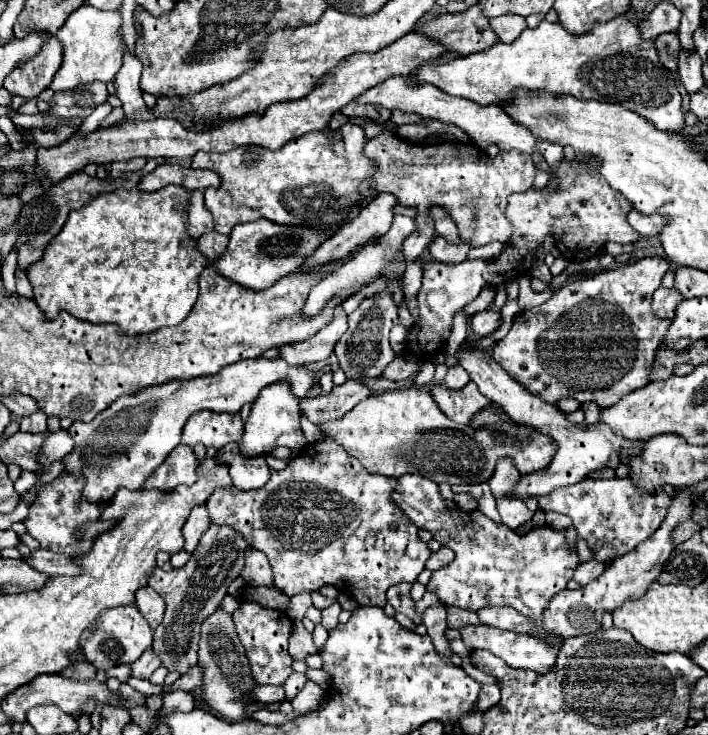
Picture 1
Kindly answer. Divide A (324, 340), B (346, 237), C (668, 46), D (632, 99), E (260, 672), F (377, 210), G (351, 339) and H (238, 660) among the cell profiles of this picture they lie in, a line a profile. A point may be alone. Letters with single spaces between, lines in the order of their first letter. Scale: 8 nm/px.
A
B F
C
D
E
G
H

